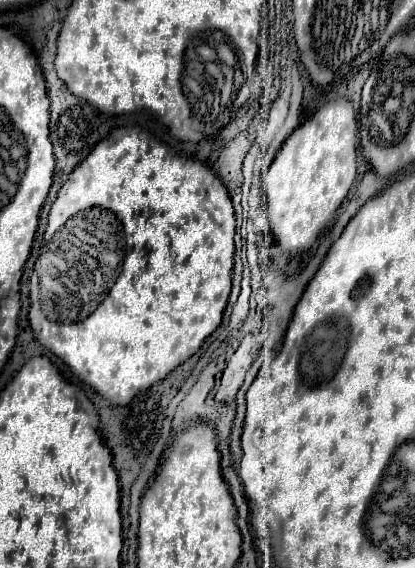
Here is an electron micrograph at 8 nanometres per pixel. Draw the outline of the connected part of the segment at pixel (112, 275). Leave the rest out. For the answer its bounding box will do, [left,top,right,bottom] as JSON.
[30,128,234,406]

